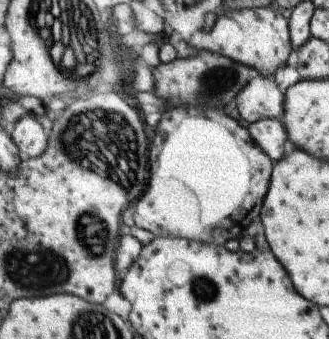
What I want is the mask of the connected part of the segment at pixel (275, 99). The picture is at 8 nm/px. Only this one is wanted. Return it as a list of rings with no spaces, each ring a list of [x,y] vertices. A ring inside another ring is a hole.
[[[258,75],[236,97],[239,120],[247,125],[265,118],[283,119],[285,93],[279,89],[273,76]]]

